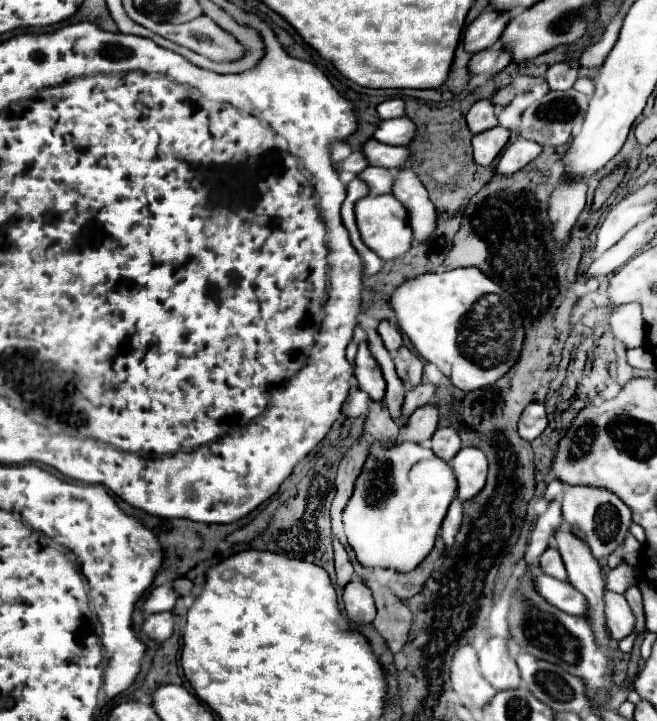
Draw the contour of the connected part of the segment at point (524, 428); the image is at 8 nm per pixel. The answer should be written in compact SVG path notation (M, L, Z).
M532 403L522 411L522 417L518 421L518 435L526 441L534 441L548 425L546 411L540 403Z

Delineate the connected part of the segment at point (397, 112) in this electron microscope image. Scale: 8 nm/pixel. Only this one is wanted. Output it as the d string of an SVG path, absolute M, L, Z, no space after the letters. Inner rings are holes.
M390 99L378 105L378 115L380 119L392 119L392 117L402 117L406 115L404 111L404 101L402 99Z

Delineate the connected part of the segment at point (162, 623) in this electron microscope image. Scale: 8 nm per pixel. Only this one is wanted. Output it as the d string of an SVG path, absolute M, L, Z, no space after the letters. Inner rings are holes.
M164 611L164 613L152 613L152 615L146 615L146 621L144 621L144 633L148 637L152 637L154 641L162 643L166 641L170 635L172 635L172 629L174 629L174 615L170 611Z

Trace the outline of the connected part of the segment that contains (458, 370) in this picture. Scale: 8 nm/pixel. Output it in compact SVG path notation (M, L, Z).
M464 267L444 273L426 273L416 279L404 281L390 297L392 309L396 313L400 329L410 337L414 349L430 363L434 363L450 381L462 391L476 391L488 385L494 385L512 365L518 361L522 345L524 345L524 331L522 315L516 299L486 277L476 267Z

